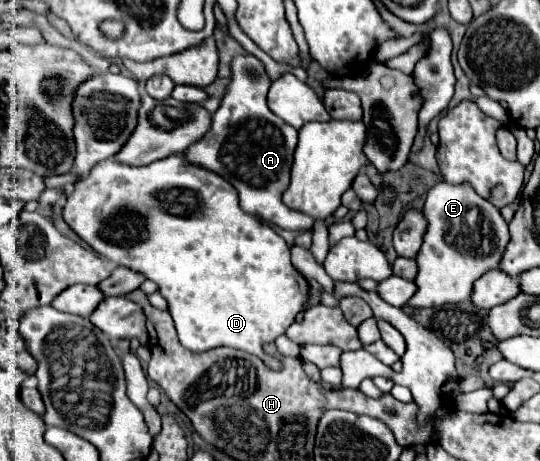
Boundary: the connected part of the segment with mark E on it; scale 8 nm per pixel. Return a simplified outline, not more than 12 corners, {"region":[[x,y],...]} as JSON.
{"region":[[469,184],[427,192],[407,306],[469,300],[509,242]]}

